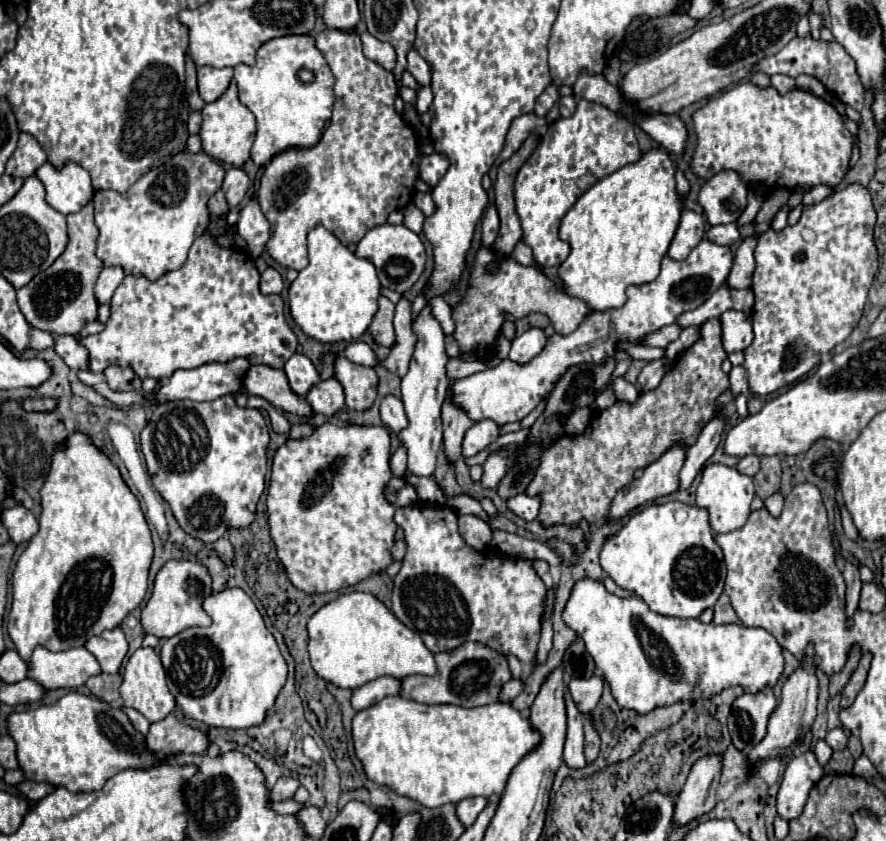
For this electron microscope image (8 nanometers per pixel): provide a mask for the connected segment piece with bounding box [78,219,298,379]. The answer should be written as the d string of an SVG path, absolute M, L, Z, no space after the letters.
M224 219L210 221L206 233L204 233L202 237L198 237L198 239L194 241L194 245L190 247L188 259L186 259L186 263L184 263L180 269L168 271L168 273L160 275L156 281L150 281L150 279L146 279L144 275L138 275L138 277L128 275L128 277L122 281L122 285L116 289L116 293L114 293L114 297L112 297L112 303L110 303L110 305L112 305L112 315L110 315L110 319L106 321L106 329L104 329L102 333L88 335L88 337L84 337L84 339L78 339L78 343L88 349L90 371L102 373L102 371L104 371L106 367L110 367L110 365L126 365L126 367L130 367L130 369L132 369L138 377L142 377L142 379L144 379L144 377L168 379L168 375L172 375L172 371L176 371L176 369L192 369L192 367L200 367L200 365L204 365L204 363L212 363L212 361L228 363L228 361L234 361L234 359L238 359L238 357L246 357L252 365L264 363L264 365L270 365L270 367L276 367L276 369L282 369L282 367L284 367L284 363L290 359L290 355L296 351L296 345L298 345L294 331L288 327L288 323L286 323L286 319L284 319L284 301L282 301L280 295L262 295L262 293L260 293L260 287L258 287L260 275L258 275L258 271L256 271L254 261L252 261L250 255L246 255L246 253L242 253L242 251L236 251L236 249L222 249L222 247L218 247L218 245L214 243L214 237L220 235L220 233L224 233L224 231L226 231Z

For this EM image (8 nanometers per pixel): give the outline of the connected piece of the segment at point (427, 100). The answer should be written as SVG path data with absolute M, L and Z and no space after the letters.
M430 86L422 87L417 92L415 107L419 114L428 112L430 105L432 104L433 97L433 92Z

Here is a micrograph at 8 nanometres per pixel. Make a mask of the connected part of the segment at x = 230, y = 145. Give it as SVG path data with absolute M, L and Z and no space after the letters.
M236 81L230 83L230 87L224 91L220 99L206 103L206 107L202 109L202 127L198 133L202 139L202 149L224 165L232 165L232 167L244 165L244 161L250 157L254 133L256 133L256 119L252 111L240 103Z

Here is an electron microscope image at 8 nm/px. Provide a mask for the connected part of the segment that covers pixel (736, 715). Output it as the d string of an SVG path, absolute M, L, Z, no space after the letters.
M764 687L758 693L744 693L732 703L728 731L732 745L738 751L748 751L748 747L758 745L764 739L768 717L774 707L776 697L772 693L772 687Z

